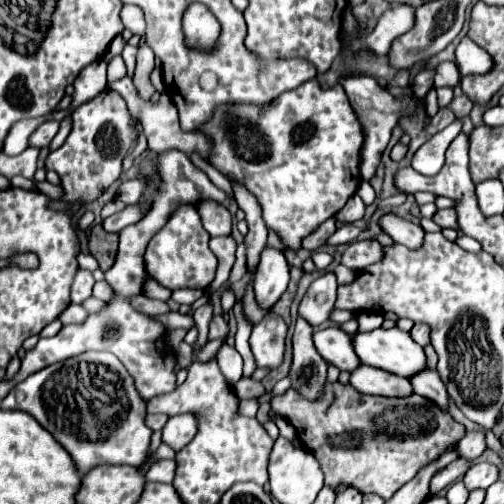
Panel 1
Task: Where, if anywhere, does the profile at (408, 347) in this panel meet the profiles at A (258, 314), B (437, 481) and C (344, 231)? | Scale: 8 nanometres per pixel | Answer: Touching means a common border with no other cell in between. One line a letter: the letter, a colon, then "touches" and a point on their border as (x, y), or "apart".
A: apart
B: apart
C: apart

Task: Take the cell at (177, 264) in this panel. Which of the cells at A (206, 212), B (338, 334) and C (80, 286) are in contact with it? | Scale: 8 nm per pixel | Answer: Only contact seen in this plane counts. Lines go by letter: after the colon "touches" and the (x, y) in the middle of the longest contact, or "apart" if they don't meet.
A: touches (201, 222)
B: apart
C: apart

